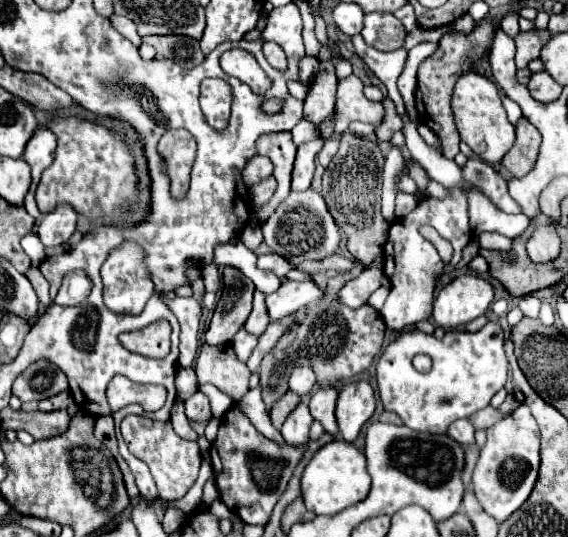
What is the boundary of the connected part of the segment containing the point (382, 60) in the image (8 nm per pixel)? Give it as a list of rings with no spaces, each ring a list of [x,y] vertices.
[[[355,34],[351,38],[353,42],[353,50],[355,54],[371,68],[371,72],[387,86],[387,92],[389,92],[389,98],[395,102],[397,106],[397,112],[399,116],[403,116],[403,98],[397,90],[397,78],[405,66],[405,60],[407,60],[407,50],[399,48],[395,52],[381,52],[381,50],[375,50],[371,46],[365,44],[363,36]]]

